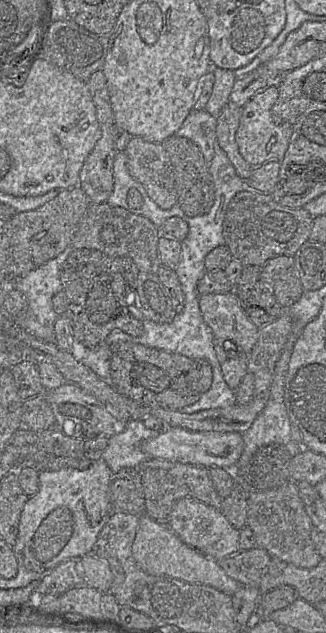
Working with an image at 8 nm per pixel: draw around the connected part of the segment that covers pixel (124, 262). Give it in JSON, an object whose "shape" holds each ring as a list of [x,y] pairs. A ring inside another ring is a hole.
{"shape":[[[77,249],[68,256],[61,267],[61,283],[68,301],[64,315],[70,321],[74,340],[94,349],[104,345],[113,330],[133,337],[142,335],[143,321],[135,304],[138,273],[128,257],[110,257],[92,249]]]}

